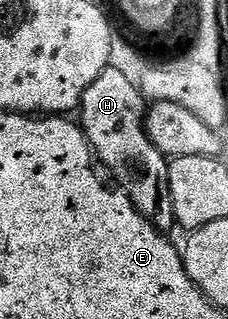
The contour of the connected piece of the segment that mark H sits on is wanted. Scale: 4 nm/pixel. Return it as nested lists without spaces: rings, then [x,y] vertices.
[[[109,67],[103,70],[100,78],[96,78],[96,82],[92,82],[92,86],[88,86],[88,90],[84,90],[80,123],[101,167],[106,167],[123,184],[119,185],[158,231],[169,233],[170,227],[173,229],[176,224],[172,210],[172,186],[168,186],[170,160],[156,150],[146,133],[147,107],[144,93],[132,86],[120,70]]]

